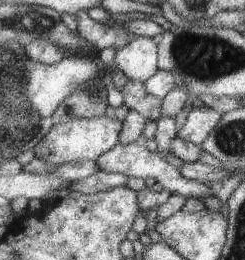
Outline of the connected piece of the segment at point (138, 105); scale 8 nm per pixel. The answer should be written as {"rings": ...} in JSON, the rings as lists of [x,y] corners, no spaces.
{"rings":[[[129,80],[123,85],[121,93],[124,105],[129,110],[137,111],[149,121],[157,121],[161,118],[162,100],[150,95],[143,82]]]}

